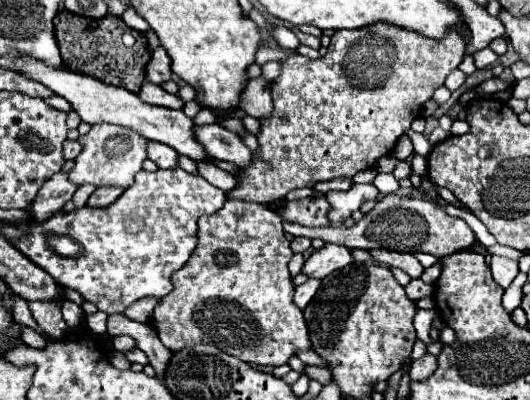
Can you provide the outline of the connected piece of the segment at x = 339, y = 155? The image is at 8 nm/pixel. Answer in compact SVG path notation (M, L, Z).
M385 21L365 25L355 31L335 31L327 53L319 59L307 59L297 51L283 49L275 39L269 39L267 47L287 53L287 59L279 61L279 77L271 83L273 113L259 119L259 149L253 153L251 165L235 173L235 189L227 191L227 199L261 205L281 201L289 191L313 187L319 181L331 181L337 177L351 179L357 171L375 167L381 157L393 151L395 141L421 115L421 107L431 99L433 91L441 87L445 77L459 67L467 49L457 31L447 31L443 41L431 41L421 33L411 33L409 29L399 29L399 25L387 25Z

